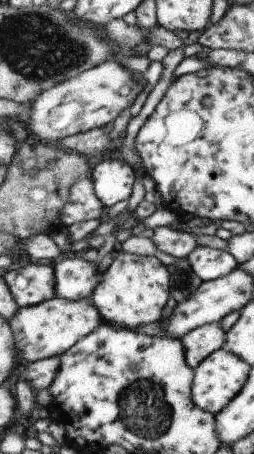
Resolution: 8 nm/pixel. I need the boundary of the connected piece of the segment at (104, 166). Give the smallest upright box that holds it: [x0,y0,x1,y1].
[92,158,136,207]

